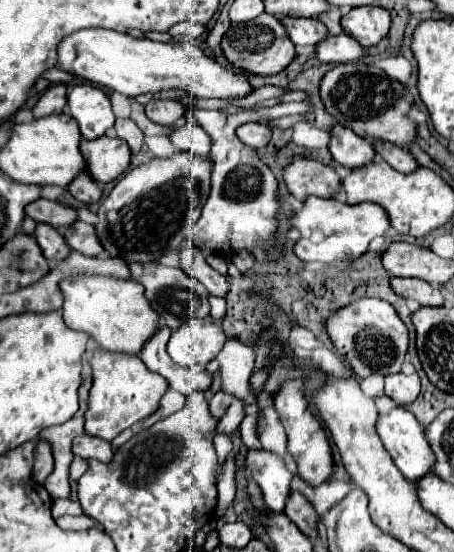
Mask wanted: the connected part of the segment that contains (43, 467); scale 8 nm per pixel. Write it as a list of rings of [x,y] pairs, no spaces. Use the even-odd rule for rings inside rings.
[[[43,440],[37,442],[35,448],[35,466],[33,466],[33,478],[43,484],[47,476],[53,472],[53,456],[51,456],[51,446]]]

